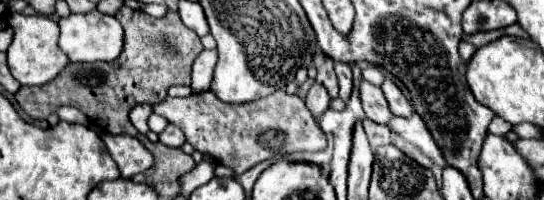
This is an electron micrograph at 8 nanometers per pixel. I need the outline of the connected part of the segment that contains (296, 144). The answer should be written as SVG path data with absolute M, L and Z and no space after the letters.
M211 90L193 92L187 98L167 96L163 102L153 106L153 112L179 126L195 150L209 154L223 166L233 168L235 174L243 174L273 156L285 156L301 150L317 152L327 146L327 138L315 124L315 118L307 110L305 102L283 90L251 104L223 104Z

